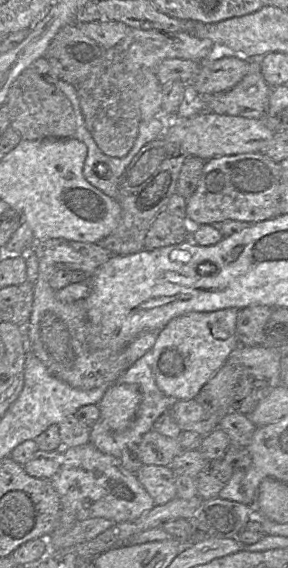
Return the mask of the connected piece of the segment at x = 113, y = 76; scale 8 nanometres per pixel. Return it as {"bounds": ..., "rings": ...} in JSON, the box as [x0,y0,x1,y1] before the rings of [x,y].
{"bounds":[77,28,213,157],"rings":[[[129,28],[127,35],[115,46],[104,50],[103,57],[94,71],[77,85],[80,108],[86,126],[100,150],[111,157],[124,157],[133,147],[141,120],[141,88],[146,85],[144,69],[155,70],[164,59],[178,58],[201,61],[213,54],[213,42],[201,39],[188,32],[165,32],[159,30],[142,30]]]}

